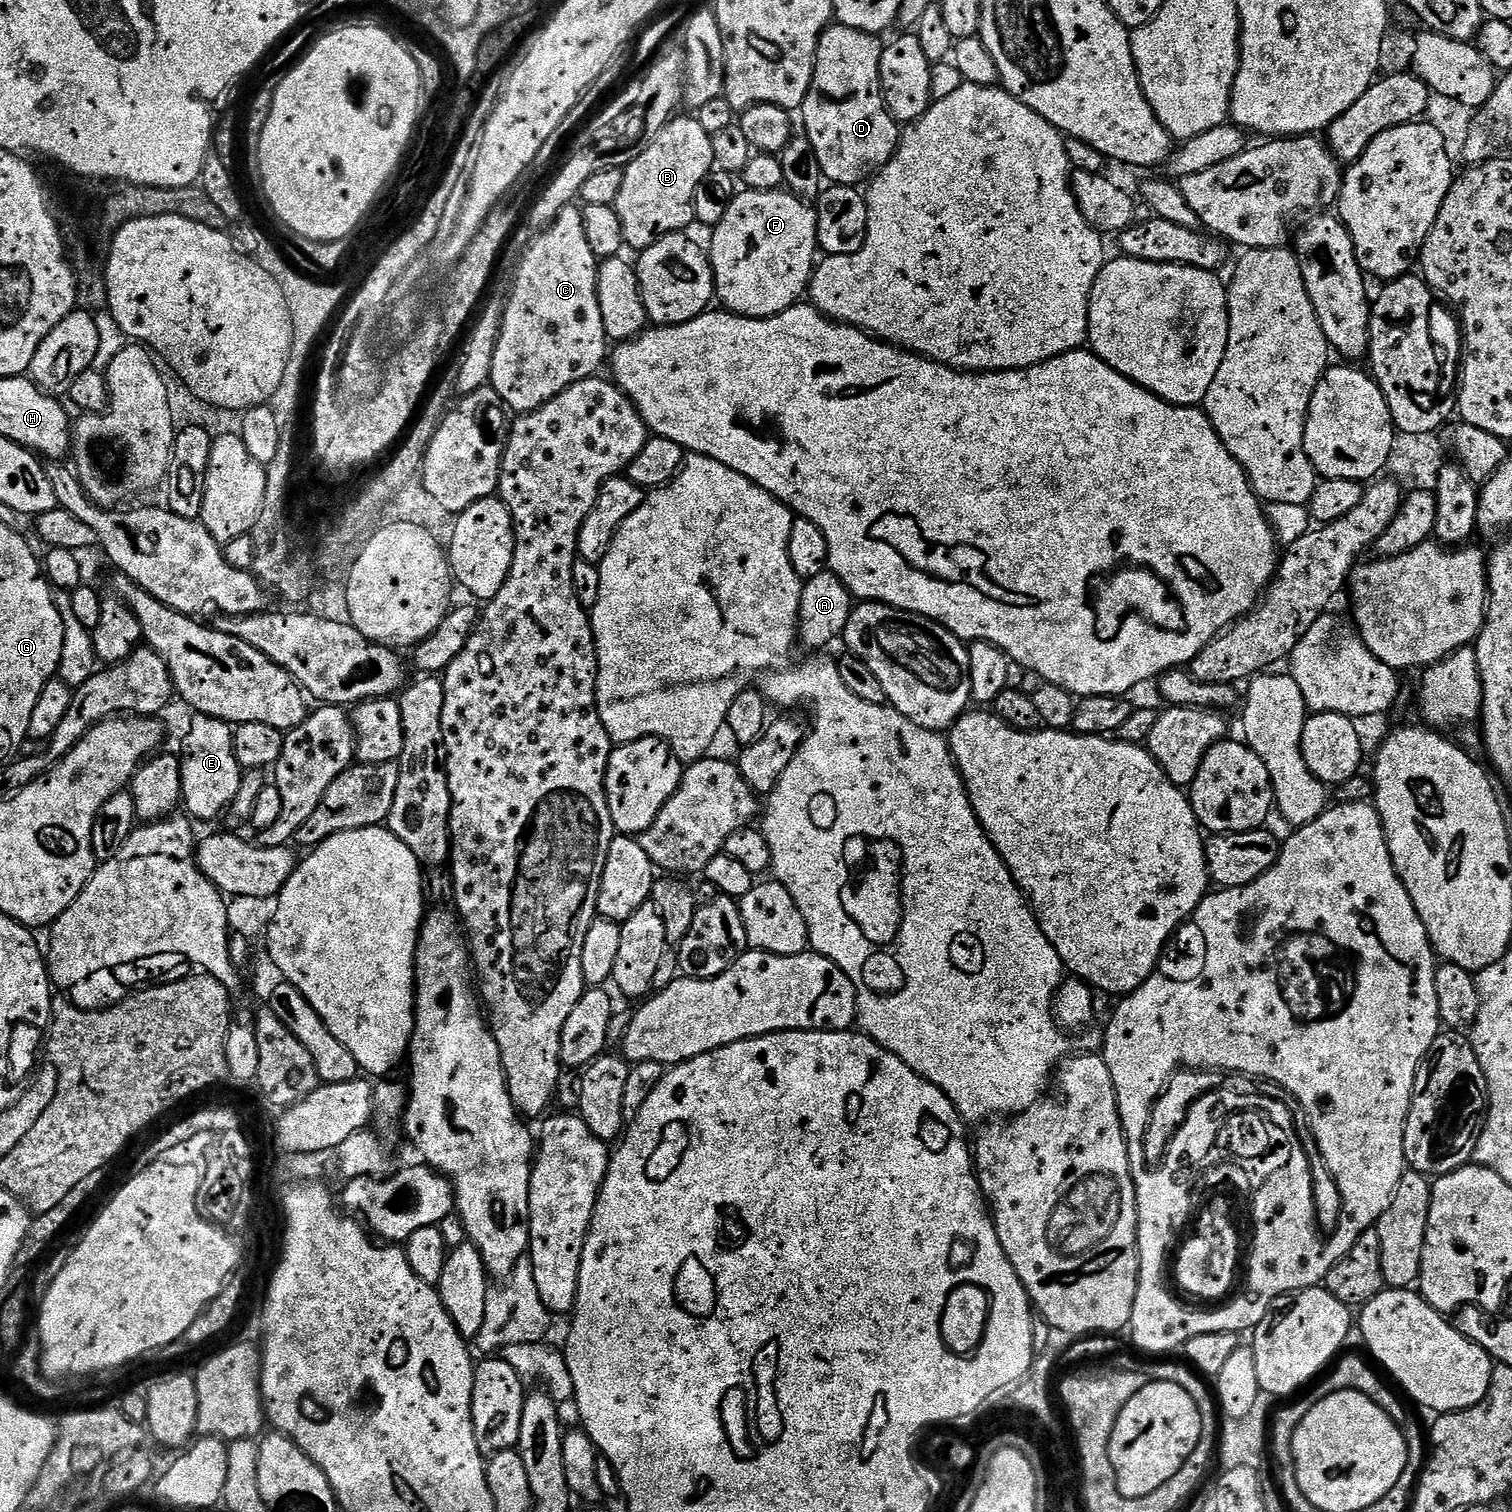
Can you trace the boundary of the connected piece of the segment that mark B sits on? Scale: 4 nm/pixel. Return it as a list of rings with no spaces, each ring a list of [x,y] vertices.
[[[695,115],[679,116],[669,120],[658,138],[654,138],[650,150],[638,154],[638,158],[624,169],[622,191],[614,207],[629,249],[654,246],[654,242],[666,234],[684,232],[687,224],[691,225],[696,219],[694,194],[702,178],[714,171],[714,146],[712,136],[702,130],[702,122],[698,122]]]

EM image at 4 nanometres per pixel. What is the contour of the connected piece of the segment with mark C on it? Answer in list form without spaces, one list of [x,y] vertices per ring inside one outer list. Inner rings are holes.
[[[576,206],[562,209],[556,221],[549,228],[544,229],[531,244],[523,249],[523,252],[524,257],[521,258],[520,265],[516,268],[516,277],[512,280],[512,293],[506,296],[504,321],[502,322],[502,330],[498,338],[498,346],[494,350],[494,362],[492,363],[492,374],[490,377],[490,386],[502,398],[505,409],[512,411],[513,408],[513,413],[516,414],[538,410],[546,402],[550,402],[550,398],[562,394],[562,390],[566,390],[574,382],[589,380],[592,376],[597,375],[601,371],[599,368],[603,364],[605,367],[606,357],[610,352],[610,341],[602,326],[602,310],[598,306],[598,290],[596,289],[598,258],[594,254],[594,250],[590,250],[590,242],[586,242],[586,226],[582,226],[581,209]]]

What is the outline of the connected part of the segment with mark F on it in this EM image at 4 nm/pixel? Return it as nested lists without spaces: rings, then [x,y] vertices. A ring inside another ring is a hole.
[[[787,190],[769,192],[737,191],[730,202],[722,222],[711,229],[712,277],[716,283],[715,299],[721,300],[723,307],[738,316],[753,316],[761,320],[776,316],[792,307],[807,293],[812,282],[812,273],[818,263],[816,243],[816,209],[809,201],[800,200]]]

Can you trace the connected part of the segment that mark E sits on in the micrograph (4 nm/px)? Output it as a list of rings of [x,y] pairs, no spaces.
[[[213,716],[191,717],[192,725],[184,736],[184,752],[180,756],[182,774],[182,808],[193,821],[216,820],[230,808],[238,794],[242,769],[234,754],[233,725]]]

